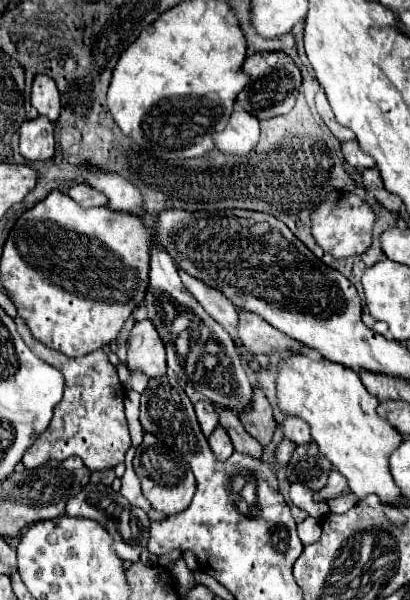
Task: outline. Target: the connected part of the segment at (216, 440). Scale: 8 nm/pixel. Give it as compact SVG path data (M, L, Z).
M218 426L218 428L208 436L208 444L210 444L214 456L216 456L220 462L222 462L222 460L228 460L228 458L232 456L232 452L234 452L234 446L232 446L232 442L230 442L230 438L228 438L228 434L226 434L226 430L224 430L222 426Z

